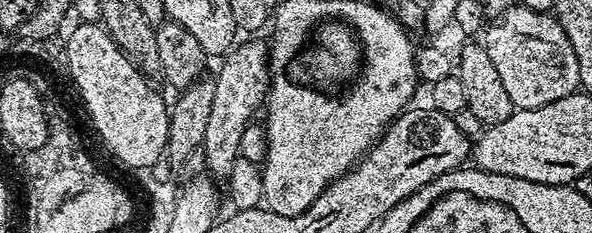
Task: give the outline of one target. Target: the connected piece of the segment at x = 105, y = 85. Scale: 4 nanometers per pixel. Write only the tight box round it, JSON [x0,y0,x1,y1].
[66,22,171,169]

